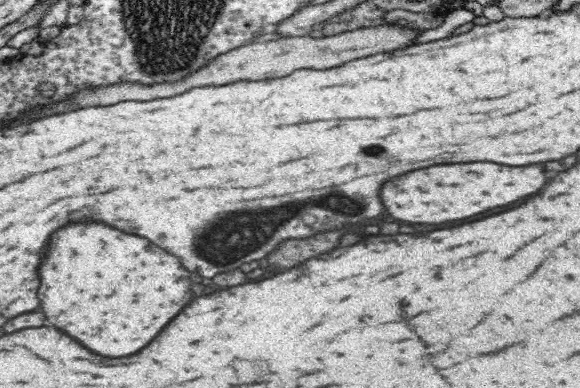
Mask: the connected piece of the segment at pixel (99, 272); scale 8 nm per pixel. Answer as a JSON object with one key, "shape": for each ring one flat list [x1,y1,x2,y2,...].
{"shape":[[95,220,71,222,51,234,45,256,39,264,39,280,39,300,45,320,77,338,93,352,113,358,135,354,147,346,161,332,161,328,193,298,189,272,175,256,167,254,163,248,157,252,157,246,141,236,121,232,119,228,111,228,109,224]]}

